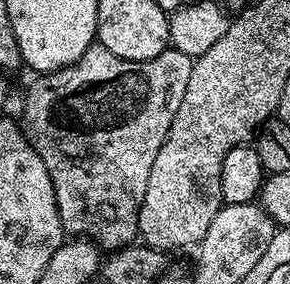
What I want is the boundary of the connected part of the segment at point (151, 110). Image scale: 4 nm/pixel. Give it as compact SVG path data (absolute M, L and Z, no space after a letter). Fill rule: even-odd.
M96 43L75 65L34 78L23 101L21 128L37 155L41 155L45 171L49 171L64 234L93 241L103 251L123 249L139 237L139 212L149 170L169 135L169 127L173 127L173 115L177 115L181 99L185 99L192 60L170 47L153 59L121 59L121 55L113 55L113 51Z

